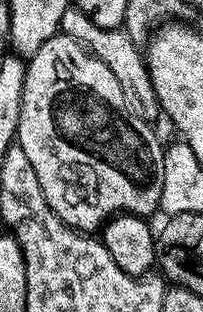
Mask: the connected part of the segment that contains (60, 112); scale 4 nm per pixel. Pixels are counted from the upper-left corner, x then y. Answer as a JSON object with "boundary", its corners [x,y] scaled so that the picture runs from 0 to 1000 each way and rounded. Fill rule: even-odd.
{"boundary":[[[320,109],[227,128],[167,179],[133,189],[108,359],[89,385],[79,455],[128,487],[207,590],[227,654],[335,724],[399,744],[473,744],[537,699],[596,686],[734,692],[788,670],[813,471],[768,446],[754,407],[695,385],[621,333],[562,231],[414,151]]]}

